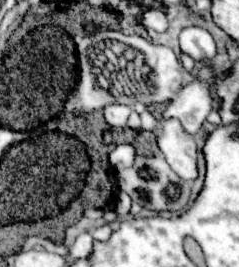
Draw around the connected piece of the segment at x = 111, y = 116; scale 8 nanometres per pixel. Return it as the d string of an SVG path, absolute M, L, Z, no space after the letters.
M111 103L111 105L105 107L105 121L107 121L111 127L125 127L129 113L131 113L131 107Z

